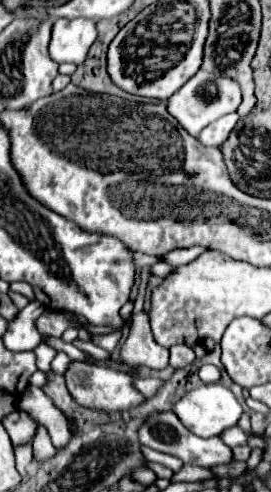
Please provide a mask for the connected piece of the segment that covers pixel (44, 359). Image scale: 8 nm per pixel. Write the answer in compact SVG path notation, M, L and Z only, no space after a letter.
M41 342L33 352L35 352L35 356L37 356L37 368L43 370L43 372L47 372L51 360L53 360L55 354L57 354L57 350L51 348L51 346L47 346L45 342Z

